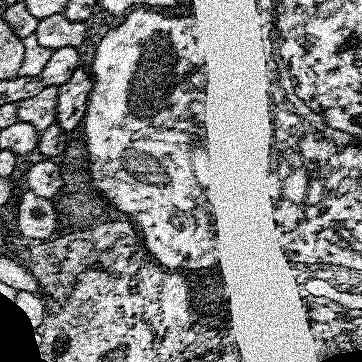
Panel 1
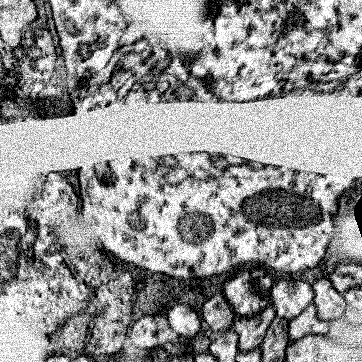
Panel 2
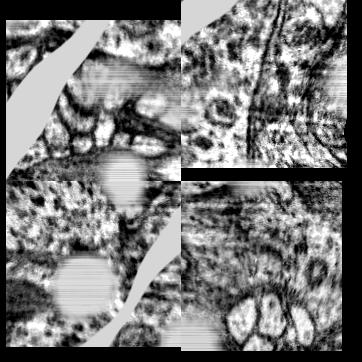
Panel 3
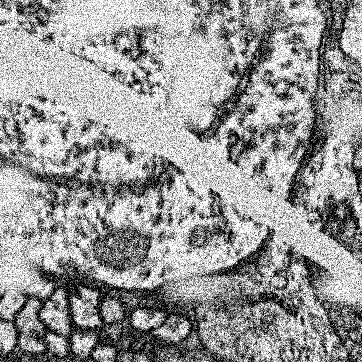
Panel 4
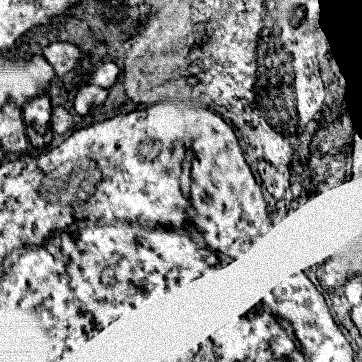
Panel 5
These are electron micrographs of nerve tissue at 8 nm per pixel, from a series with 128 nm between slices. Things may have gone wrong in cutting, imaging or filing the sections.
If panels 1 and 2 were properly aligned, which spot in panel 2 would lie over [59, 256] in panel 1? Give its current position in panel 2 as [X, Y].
[110, 319]

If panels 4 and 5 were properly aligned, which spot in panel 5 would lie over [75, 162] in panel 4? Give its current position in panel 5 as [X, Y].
[55, 270]

